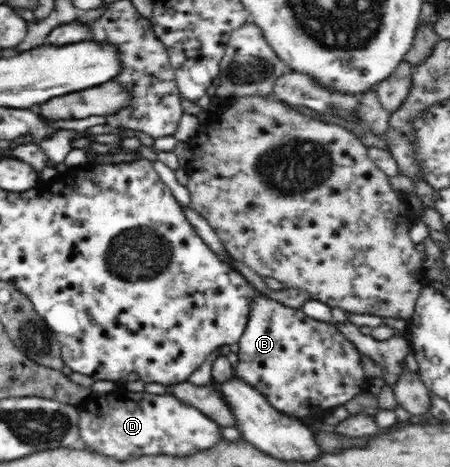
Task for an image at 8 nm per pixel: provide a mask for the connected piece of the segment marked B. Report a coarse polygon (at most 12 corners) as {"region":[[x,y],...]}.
{"region":[[257,291],[235,377],[299,420],[368,381],[335,325]]}

